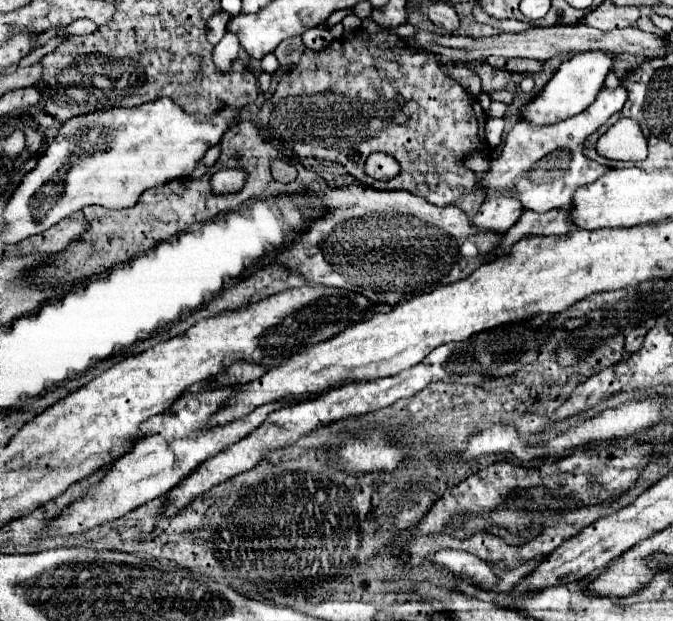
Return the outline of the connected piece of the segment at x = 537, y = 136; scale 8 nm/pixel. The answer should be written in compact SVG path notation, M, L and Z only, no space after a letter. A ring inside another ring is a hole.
M619 86L615 90L603 88L597 94L595 102L591 106L587 106L587 110L583 110L579 116L575 114L573 118L567 118L563 122L557 122L557 124L545 126L545 128L533 126L531 122L521 118L509 132L509 136L505 140L505 148L499 158L487 162L487 158L483 154L475 152L465 164L475 172L485 174L481 184L487 188L489 194L493 194L493 192L517 194L517 198L521 200L521 204L527 210L547 212L551 208L571 206L571 198L579 188L595 182L609 170L609 166L589 160L583 154L583 144L585 144L587 136L591 136L601 124L605 124L613 114L621 112L627 96L629 96L629 92L625 90L625 86Z

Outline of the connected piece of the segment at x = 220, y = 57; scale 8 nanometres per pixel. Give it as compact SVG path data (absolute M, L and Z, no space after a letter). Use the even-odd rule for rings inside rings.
M227 32L213 50L213 62L217 64L219 70L229 70L231 62L237 58L237 52L239 52L239 38L237 34Z

